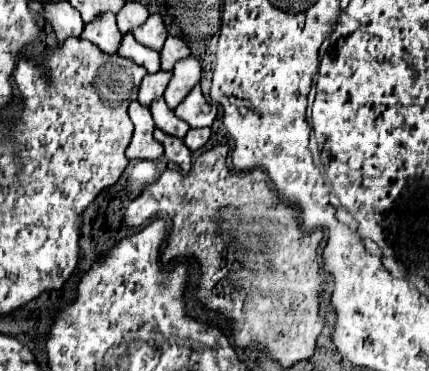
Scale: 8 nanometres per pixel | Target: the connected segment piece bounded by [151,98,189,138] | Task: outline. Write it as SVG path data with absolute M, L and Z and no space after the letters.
M163 98L155 100L155 104L151 104L151 114L153 114L153 120L155 120L157 128L161 128L163 132L167 132L175 138L185 138L185 134L189 130L189 124L179 120L175 116L175 112L171 108L167 108Z

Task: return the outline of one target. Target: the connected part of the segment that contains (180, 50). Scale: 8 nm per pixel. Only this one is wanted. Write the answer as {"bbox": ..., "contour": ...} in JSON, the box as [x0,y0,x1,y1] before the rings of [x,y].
{"bbox":[161,36,191,70],"contour":[[[169,36],[163,50],[161,50],[161,70],[173,70],[173,66],[183,60],[183,58],[189,58],[191,52],[189,48],[185,46],[183,40],[175,38],[175,36]]]}

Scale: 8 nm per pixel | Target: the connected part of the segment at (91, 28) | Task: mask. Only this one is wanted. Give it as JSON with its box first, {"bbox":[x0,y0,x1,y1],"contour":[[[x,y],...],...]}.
{"bbox":[83,14,123,54],"contour":[[[115,14],[99,16],[99,20],[85,24],[83,38],[93,42],[95,46],[99,46],[103,52],[113,52],[113,54],[119,50],[121,40],[123,40],[123,36],[117,28],[117,22],[115,22]]]}

